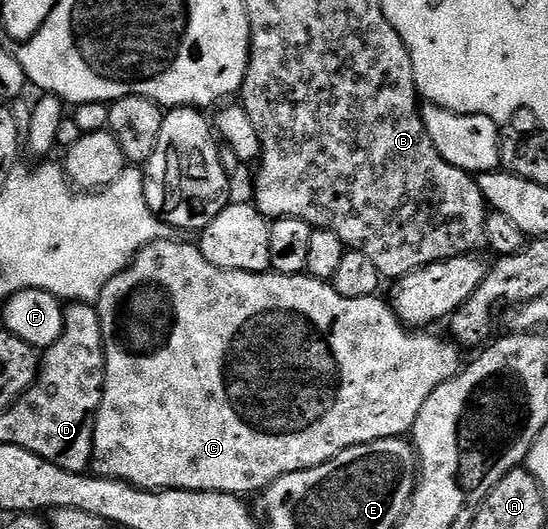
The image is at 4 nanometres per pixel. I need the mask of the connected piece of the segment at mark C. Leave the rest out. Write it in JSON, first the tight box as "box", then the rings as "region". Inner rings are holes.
{"box":[91,239,463,495],"region":[[[181,239],[176,241],[156,241],[147,247],[143,247],[137,253],[137,258],[123,272],[115,275],[115,279],[111,279],[111,283],[107,283],[107,287],[103,287],[101,296],[95,302],[99,323],[101,324],[101,343],[105,346],[105,390],[101,393],[97,422],[93,432],[93,459],[91,462],[92,472],[98,477],[110,477],[111,479],[126,481],[140,489],[186,489],[187,491],[211,491],[212,493],[235,493],[238,495],[250,495],[249,493],[257,492],[257,494],[260,494],[268,489],[271,483],[278,481],[284,473],[298,473],[304,469],[319,467],[323,463],[327,463],[335,455],[349,449],[352,445],[362,445],[363,443],[371,443],[388,437],[405,437],[412,430],[419,411],[423,411],[423,403],[427,403],[427,399],[444,381],[449,381],[452,377],[457,376],[463,368],[463,360],[461,361],[462,350],[456,344],[450,343],[448,340],[446,340],[447,342],[440,341],[437,337],[428,337],[425,334],[428,332],[425,331],[410,331],[395,316],[392,304],[388,300],[381,301],[380,296],[347,299],[343,295],[339,295],[339,291],[335,291],[332,284],[318,281],[316,277],[308,275],[292,277],[291,275],[283,275],[272,271],[268,273],[227,271],[226,269],[215,267],[215,263],[207,263],[207,259],[196,244],[184,245],[183,241]]]}

